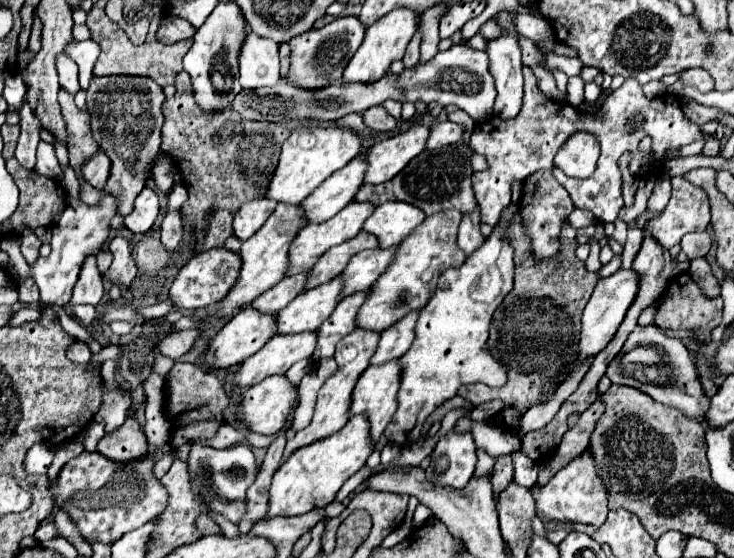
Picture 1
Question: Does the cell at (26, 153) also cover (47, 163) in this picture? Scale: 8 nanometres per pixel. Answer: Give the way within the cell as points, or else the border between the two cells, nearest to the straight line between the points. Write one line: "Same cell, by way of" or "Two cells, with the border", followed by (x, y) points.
Two cells, with the border (35, 169), (37, 163), (38, 145), (40, 144), (41, 140)

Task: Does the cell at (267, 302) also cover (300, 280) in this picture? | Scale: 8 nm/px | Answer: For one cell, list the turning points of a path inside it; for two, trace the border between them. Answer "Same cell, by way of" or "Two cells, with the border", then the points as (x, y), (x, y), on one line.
Same cell, by way of (270, 304)

